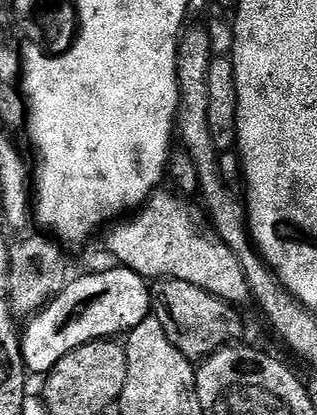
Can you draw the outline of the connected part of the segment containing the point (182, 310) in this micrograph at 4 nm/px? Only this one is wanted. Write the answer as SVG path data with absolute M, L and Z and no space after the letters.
M161 280L151 289L151 307L153 314L161 322L161 330L192 362L202 362L217 350L234 345L243 336L243 320L239 317L240 309L234 304L227 304L221 298L209 294L209 290L201 290L201 286L193 286L193 282L180 280Z

